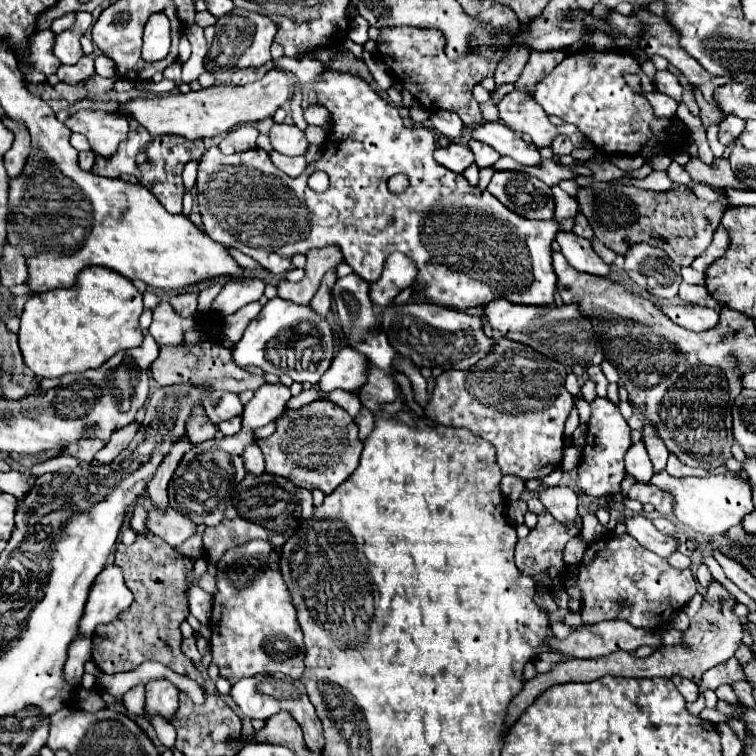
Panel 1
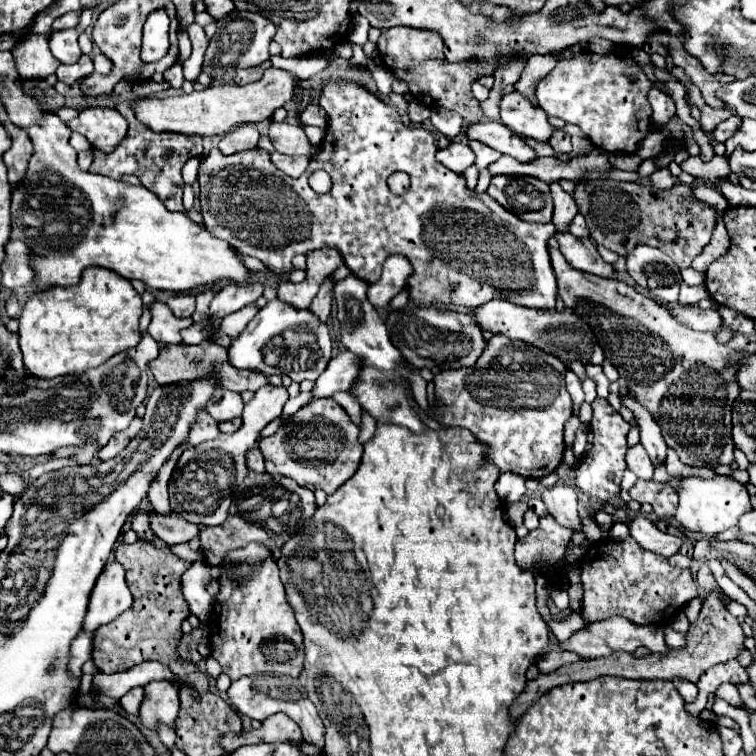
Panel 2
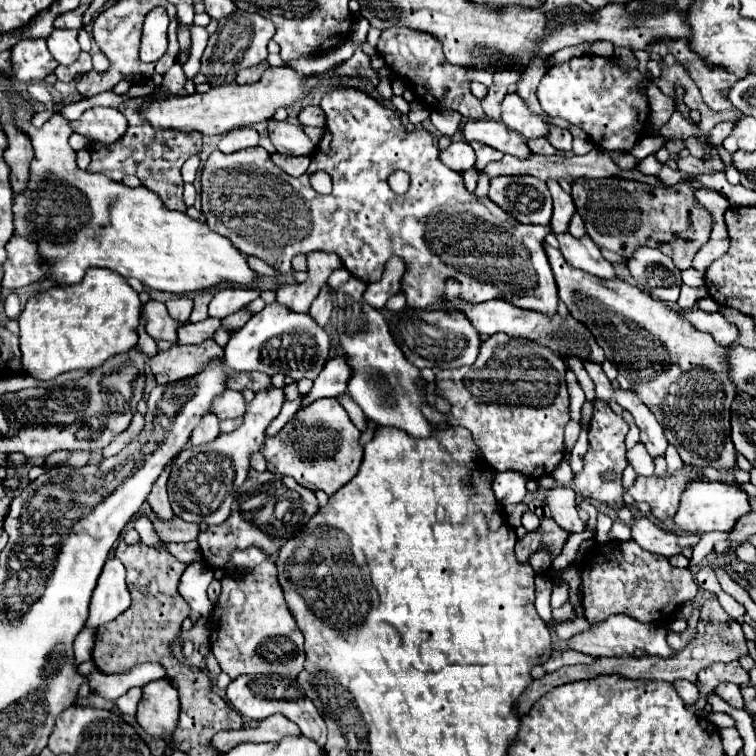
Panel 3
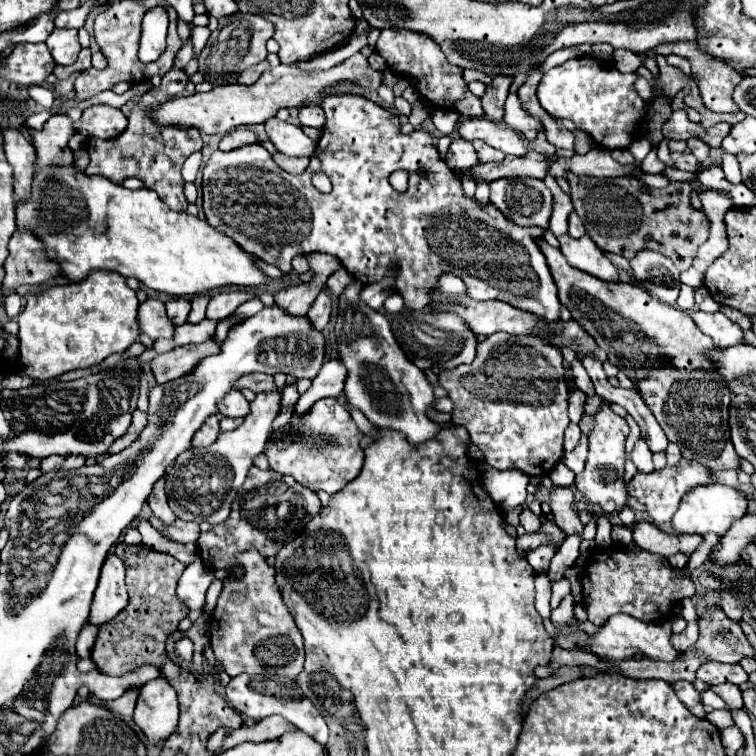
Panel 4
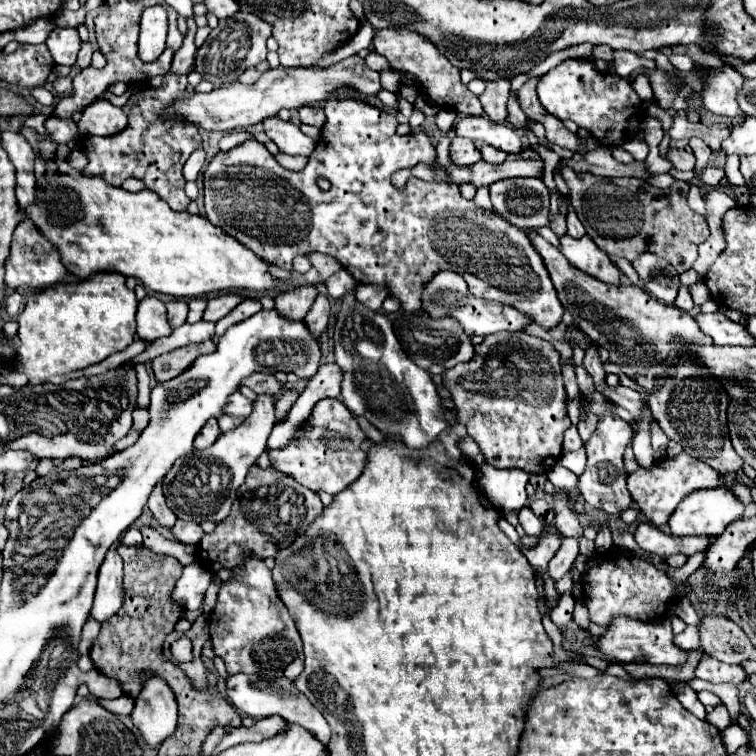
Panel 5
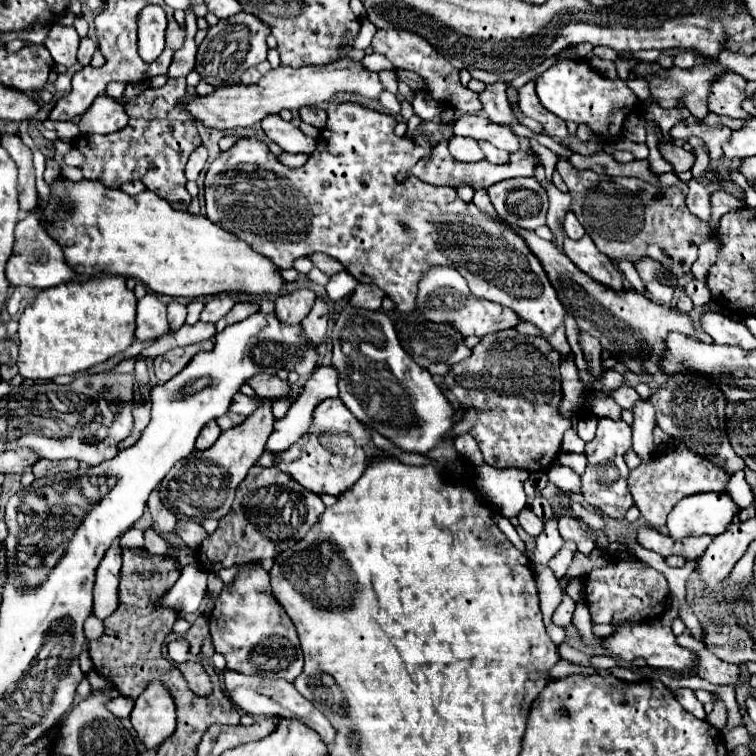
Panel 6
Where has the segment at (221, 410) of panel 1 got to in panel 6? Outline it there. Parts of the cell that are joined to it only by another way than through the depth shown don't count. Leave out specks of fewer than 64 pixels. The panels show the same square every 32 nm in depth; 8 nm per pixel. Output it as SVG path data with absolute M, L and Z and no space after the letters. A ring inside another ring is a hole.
M238 392L238 394L234 396L232 404L230 404L230 412L238 412L238 414L248 416L256 406L260 406L260 398L258 398L258 396L250 398L250 396L244 396L242 392Z

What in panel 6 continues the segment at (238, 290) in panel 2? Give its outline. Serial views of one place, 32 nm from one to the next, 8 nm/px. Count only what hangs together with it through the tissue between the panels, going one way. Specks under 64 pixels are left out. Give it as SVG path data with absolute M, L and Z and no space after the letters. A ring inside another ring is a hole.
M214 296L206 302L202 314L200 314L200 322L210 322L210 324L216 324L222 316L226 316L230 312L230 308L234 306L236 302L228 296Z

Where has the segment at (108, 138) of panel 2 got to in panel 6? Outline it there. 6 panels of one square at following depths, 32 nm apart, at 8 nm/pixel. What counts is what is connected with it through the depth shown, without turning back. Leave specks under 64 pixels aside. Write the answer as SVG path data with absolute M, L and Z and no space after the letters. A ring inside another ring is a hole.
M100 94L88 112L82 114L78 128L82 134L110 134L116 130L122 130L128 124L128 116L124 112L124 106L112 100L106 94Z

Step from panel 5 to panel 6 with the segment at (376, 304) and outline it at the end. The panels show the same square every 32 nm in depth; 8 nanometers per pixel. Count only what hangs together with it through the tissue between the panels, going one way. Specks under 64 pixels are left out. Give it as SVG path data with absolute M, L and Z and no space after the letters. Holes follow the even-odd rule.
M358 284L356 292L350 296L350 304L354 308L366 308L366 310L378 310L382 306L384 292L376 288L374 284Z

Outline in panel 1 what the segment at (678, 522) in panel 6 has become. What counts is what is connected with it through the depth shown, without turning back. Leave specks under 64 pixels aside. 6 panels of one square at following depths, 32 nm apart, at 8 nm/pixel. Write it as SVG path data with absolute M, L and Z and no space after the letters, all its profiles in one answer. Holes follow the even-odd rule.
M662 470L652 476L652 484L668 490L674 496L674 516L692 532L708 540L740 524L742 516L754 510L750 482L740 480L734 474L718 474L706 478L675 478L666 470Z

